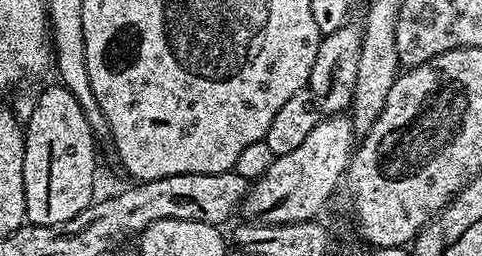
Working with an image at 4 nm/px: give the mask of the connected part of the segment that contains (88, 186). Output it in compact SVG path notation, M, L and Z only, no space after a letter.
M60 86L42 87L39 103L31 114L31 122L24 125L24 130L23 190L26 221L39 226L55 226L55 222L67 222L67 218L75 218L79 210L94 203L93 183L97 180L97 148L93 145L95 137L85 117L83 106L79 106L71 90Z

